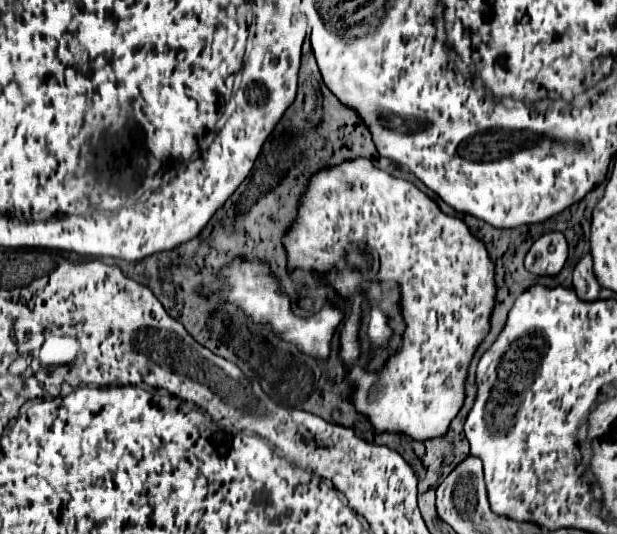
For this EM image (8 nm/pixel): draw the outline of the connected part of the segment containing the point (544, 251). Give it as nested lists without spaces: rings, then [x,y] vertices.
[[[548,232],[540,236],[524,258],[524,268],[536,276],[556,276],[568,258],[564,234]]]

